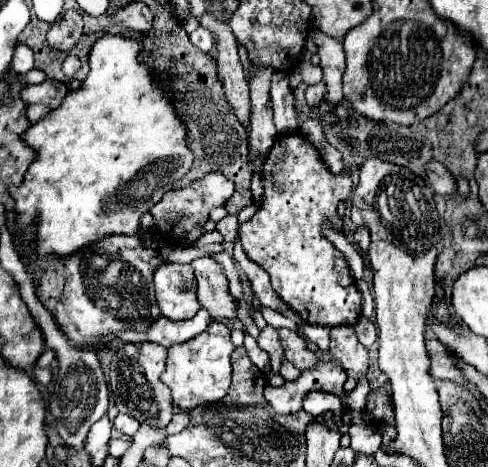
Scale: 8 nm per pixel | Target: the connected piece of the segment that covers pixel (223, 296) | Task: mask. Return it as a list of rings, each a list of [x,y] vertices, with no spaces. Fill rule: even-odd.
[[[200,257],[190,263],[198,281],[198,301],[215,320],[237,319],[236,302],[228,291],[224,269],[210,257]]]

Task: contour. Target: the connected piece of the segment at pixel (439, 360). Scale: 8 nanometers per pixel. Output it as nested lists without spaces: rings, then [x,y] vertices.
[[[426,339],[426,351],[430,357],[430,375],[434,379],[456,379],[460,371],[456,371],[450,353],[438,339]]]

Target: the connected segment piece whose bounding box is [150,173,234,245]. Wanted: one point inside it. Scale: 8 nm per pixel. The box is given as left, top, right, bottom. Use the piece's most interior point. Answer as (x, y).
(180, 213)

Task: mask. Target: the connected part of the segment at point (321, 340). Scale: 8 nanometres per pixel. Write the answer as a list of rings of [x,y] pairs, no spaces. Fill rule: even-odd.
[[[302,325],[302,331],[304,331],[306,339],[314,341],[320,347],[320,351],[328,351],[330,329],[330,327],[321,325]]]

